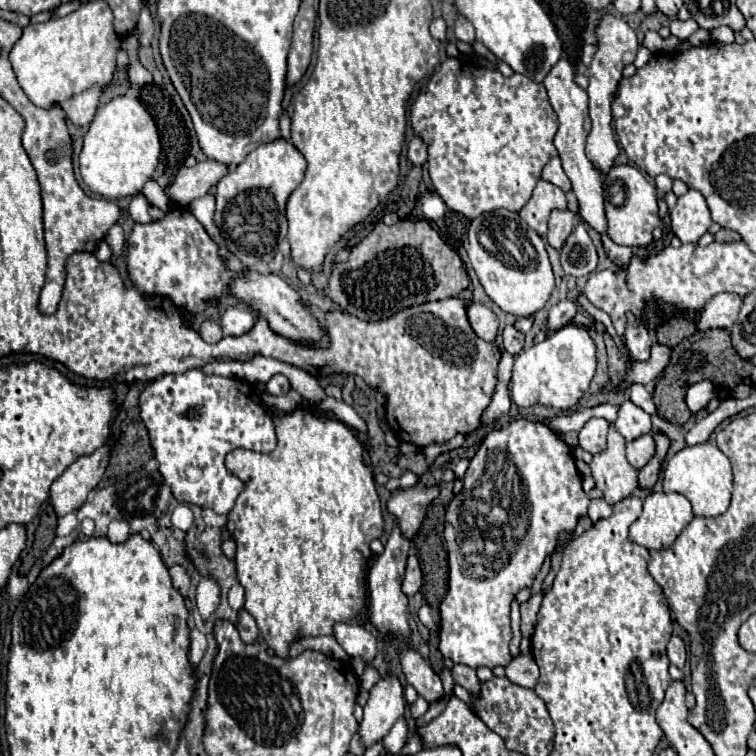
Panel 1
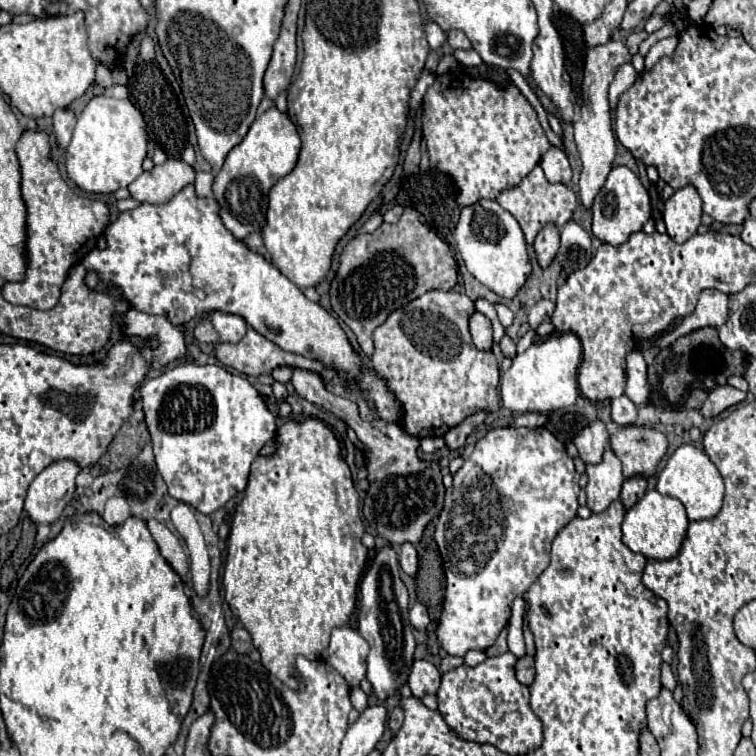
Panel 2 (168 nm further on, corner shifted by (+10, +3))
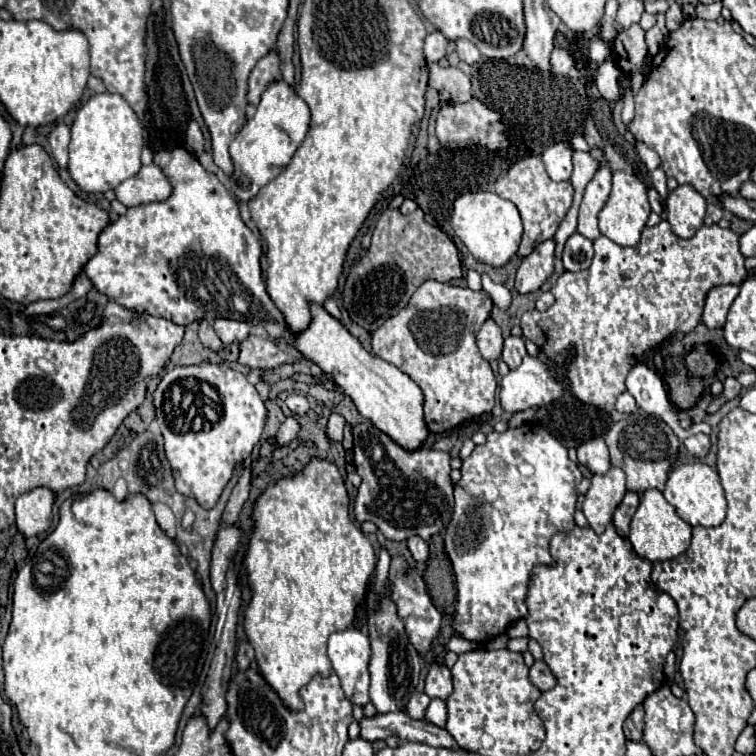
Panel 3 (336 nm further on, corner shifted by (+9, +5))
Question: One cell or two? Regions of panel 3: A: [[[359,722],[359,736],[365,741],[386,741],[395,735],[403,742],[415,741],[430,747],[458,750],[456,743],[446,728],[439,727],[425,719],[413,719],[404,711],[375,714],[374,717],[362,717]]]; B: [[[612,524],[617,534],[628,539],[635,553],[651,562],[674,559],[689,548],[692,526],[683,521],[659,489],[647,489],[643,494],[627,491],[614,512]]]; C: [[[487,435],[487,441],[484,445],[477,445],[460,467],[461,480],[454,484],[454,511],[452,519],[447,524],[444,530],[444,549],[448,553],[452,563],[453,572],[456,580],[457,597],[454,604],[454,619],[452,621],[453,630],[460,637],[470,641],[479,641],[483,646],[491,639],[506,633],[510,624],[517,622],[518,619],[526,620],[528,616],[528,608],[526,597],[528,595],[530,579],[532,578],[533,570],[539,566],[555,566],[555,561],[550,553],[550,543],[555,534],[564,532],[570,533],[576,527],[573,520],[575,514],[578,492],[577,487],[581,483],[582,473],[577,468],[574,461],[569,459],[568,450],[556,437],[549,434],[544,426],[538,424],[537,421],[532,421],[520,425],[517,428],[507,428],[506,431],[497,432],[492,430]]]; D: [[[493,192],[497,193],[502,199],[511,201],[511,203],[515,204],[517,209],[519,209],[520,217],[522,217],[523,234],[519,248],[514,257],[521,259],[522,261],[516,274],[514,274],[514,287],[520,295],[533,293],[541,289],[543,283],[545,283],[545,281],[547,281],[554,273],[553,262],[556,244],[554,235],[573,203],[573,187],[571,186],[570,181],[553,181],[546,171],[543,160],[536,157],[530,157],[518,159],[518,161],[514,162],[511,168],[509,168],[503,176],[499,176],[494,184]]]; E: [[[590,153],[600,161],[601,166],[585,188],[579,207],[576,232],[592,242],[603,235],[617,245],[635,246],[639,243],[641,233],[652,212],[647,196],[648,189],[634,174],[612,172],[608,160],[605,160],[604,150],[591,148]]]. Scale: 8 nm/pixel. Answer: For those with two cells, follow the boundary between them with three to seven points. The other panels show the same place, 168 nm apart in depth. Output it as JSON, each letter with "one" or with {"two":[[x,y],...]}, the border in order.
{"A":"one","B":{"two":[[641,495],[629,524],[628,538]]},"C":"one","D":{"two":[[553,238],[547,238],[539,242],[522,260]]},"E":{"two":[[612,172],[608,199],[597,215],[597,225],[601,234]]}}

